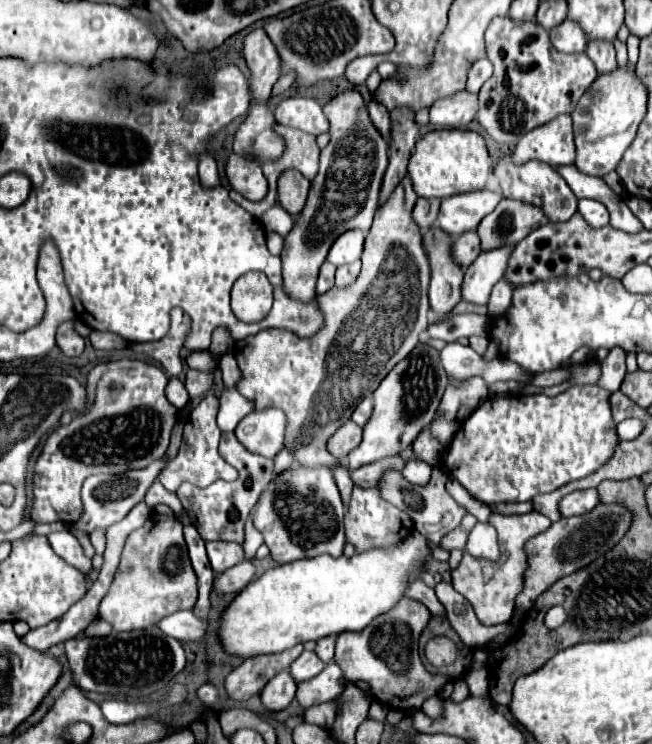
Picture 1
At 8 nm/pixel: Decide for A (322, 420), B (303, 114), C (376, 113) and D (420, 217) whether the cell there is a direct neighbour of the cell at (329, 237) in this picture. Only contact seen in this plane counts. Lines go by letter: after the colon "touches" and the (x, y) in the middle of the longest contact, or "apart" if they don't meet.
A: touches (372, 220)
B: touches (326, 118)
C: touches (374, 124)
D: apart

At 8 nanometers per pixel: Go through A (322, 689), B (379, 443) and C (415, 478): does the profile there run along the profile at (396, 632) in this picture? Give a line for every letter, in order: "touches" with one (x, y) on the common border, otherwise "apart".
A: touches (341, 669)
B: apart
C: apart

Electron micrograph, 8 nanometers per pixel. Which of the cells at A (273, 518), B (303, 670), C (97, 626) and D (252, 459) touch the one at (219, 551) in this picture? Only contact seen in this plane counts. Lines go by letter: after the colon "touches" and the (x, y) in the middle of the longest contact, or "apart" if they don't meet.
A: apart
B: apart
C: apart
D: touches (224, 541)

